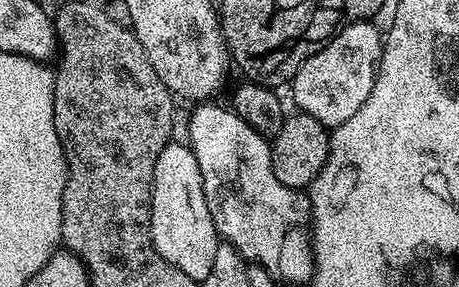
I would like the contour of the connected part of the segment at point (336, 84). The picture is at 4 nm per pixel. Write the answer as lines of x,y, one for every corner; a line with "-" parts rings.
372,22
349,23
341,28
328,43
317,48
291,80
293,103
298,112
315,117
327,128
343,125
367,101
371,85
377,76
377,66
381,64
383,46
382,32
372,27

